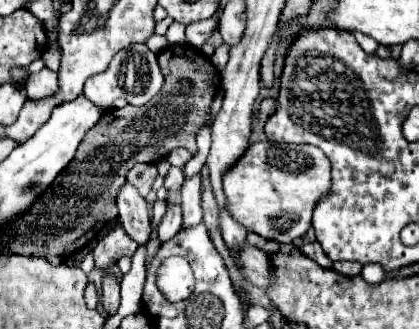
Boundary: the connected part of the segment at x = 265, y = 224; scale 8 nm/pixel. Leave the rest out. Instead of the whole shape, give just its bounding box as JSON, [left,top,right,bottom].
[224,142,332,244]

